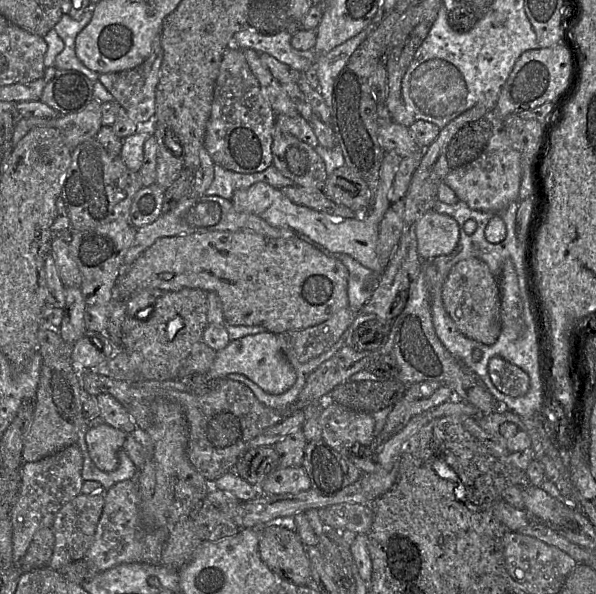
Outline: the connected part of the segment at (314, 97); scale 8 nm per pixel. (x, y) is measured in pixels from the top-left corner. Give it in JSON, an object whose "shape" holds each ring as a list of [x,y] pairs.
{"shape":[[[302,73],[297,85],[312,107],[312,117],[309,123],[313,128],[319,145],[325,148],[333,148],[336,146],[336,138],[332,128],[329,107],[326,105],[319,90],[313,89],[309,85],[305,73]]]}

